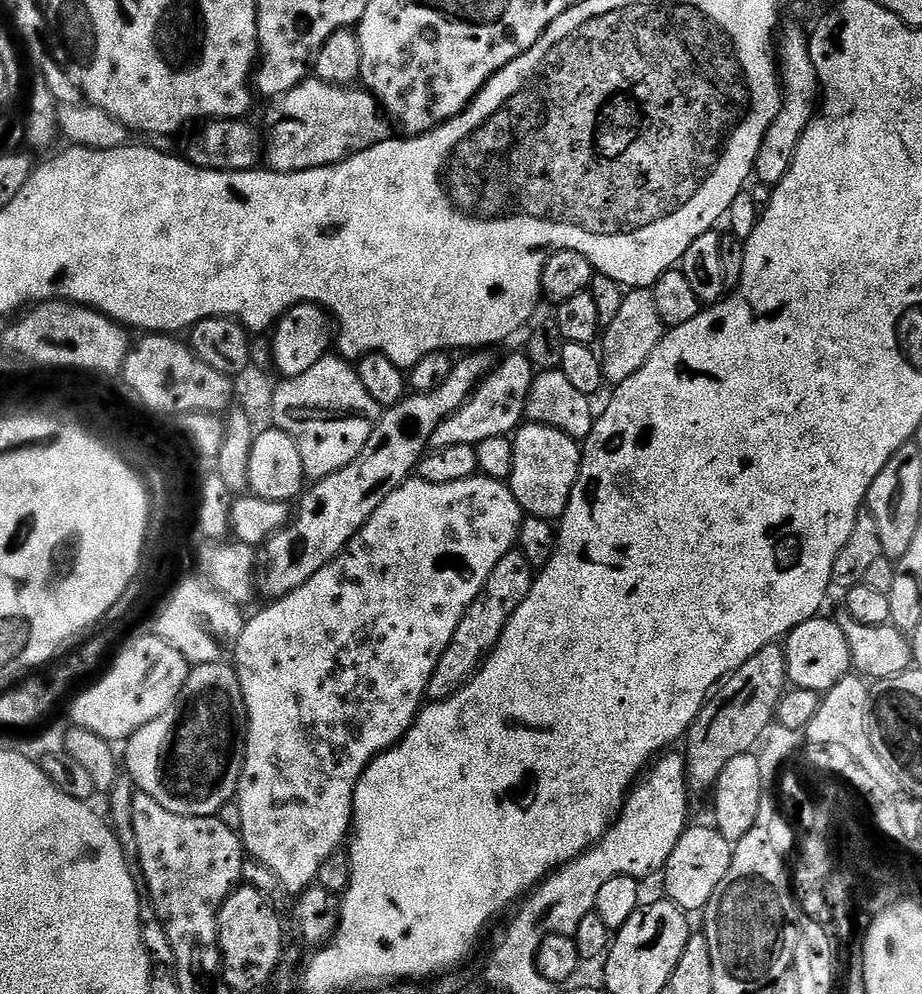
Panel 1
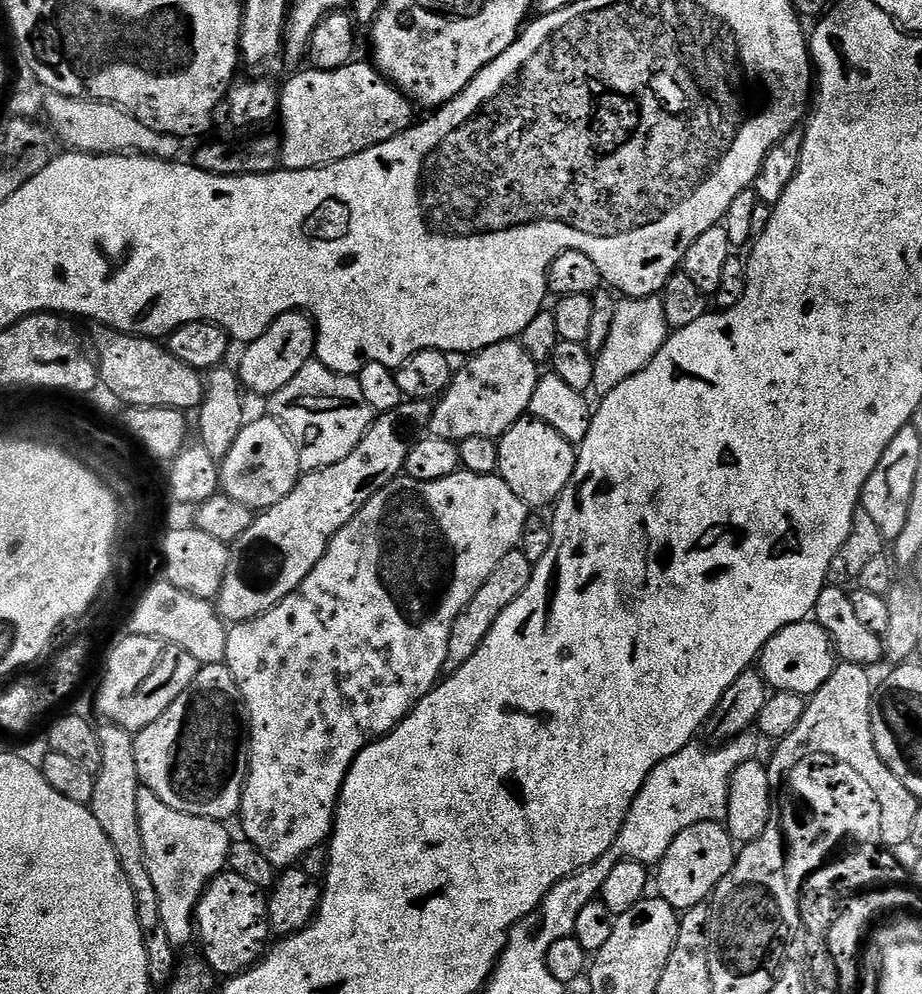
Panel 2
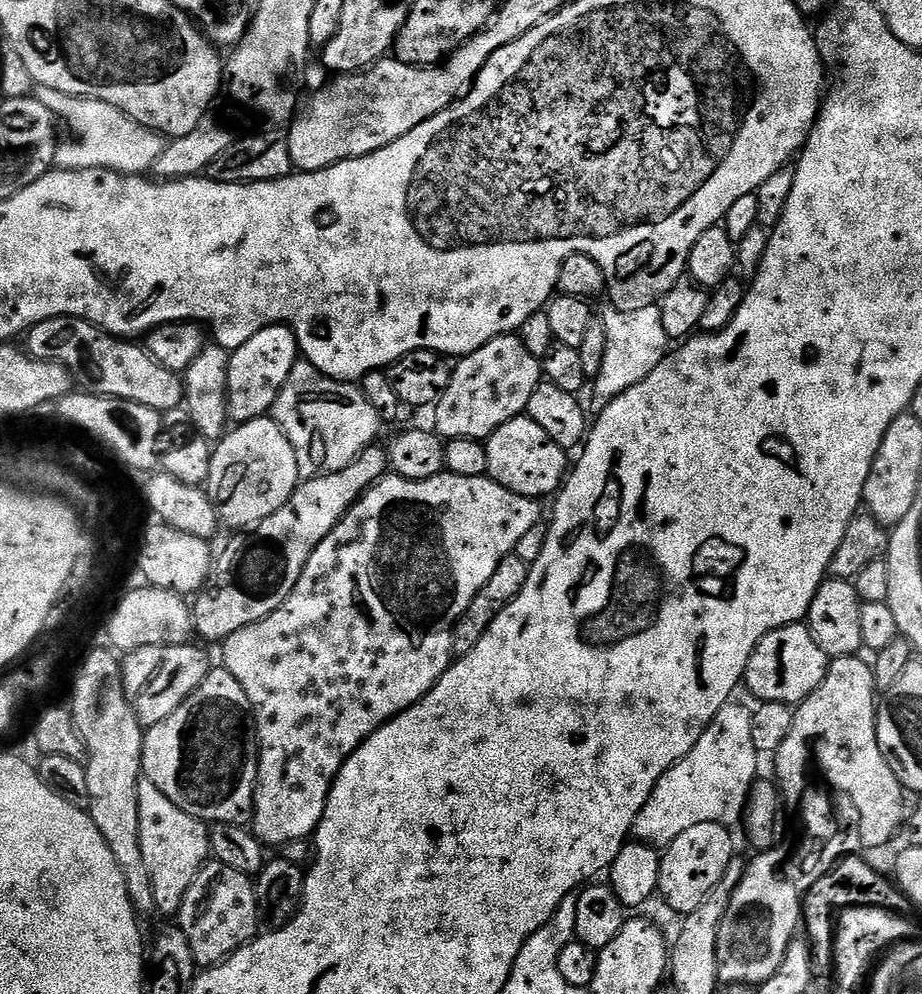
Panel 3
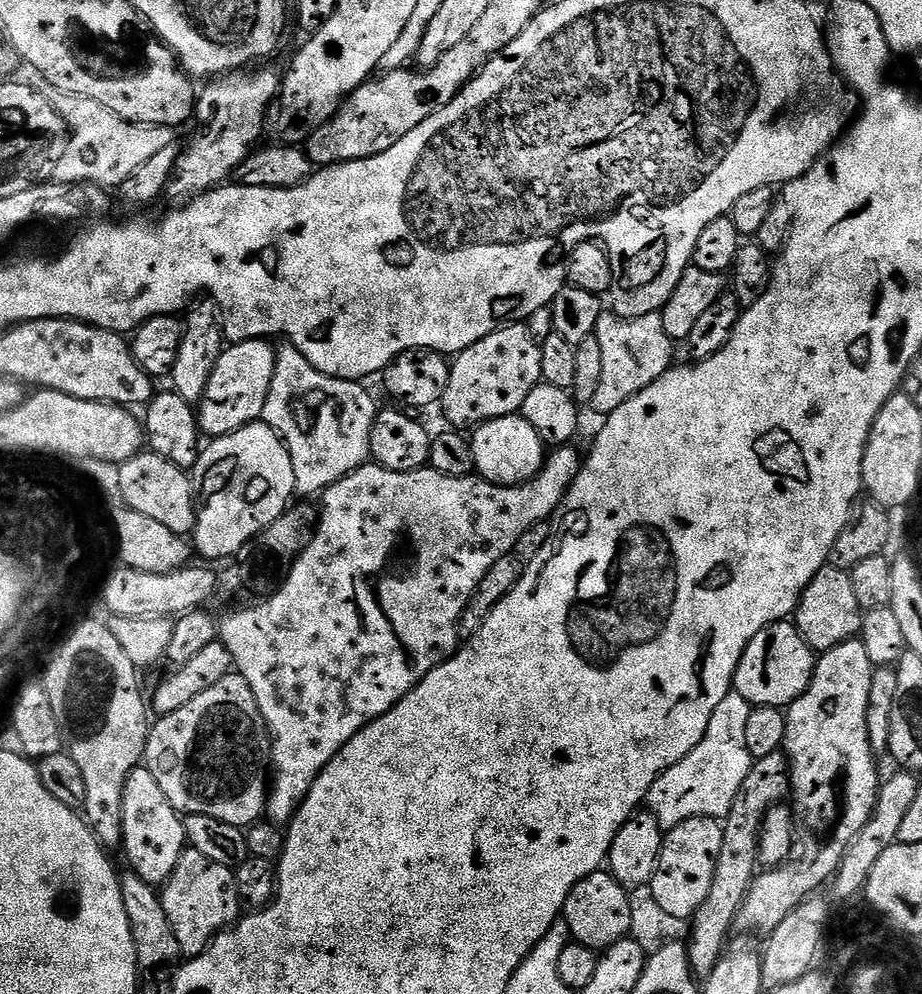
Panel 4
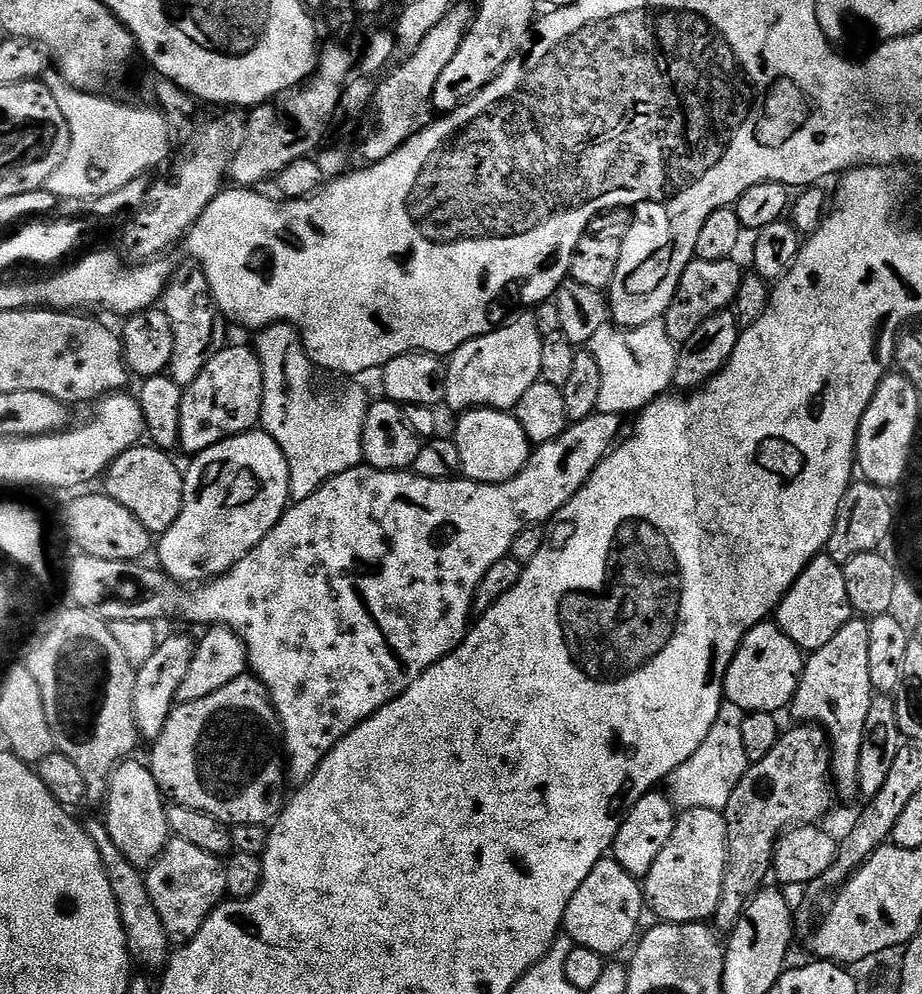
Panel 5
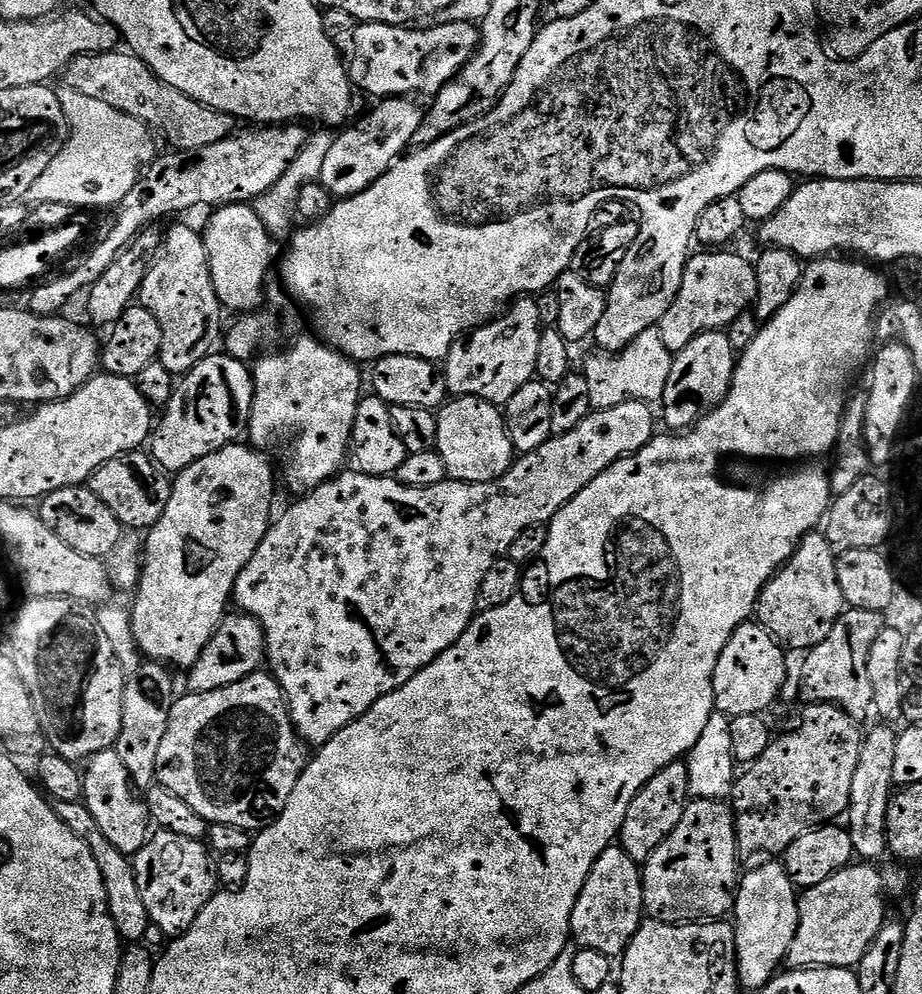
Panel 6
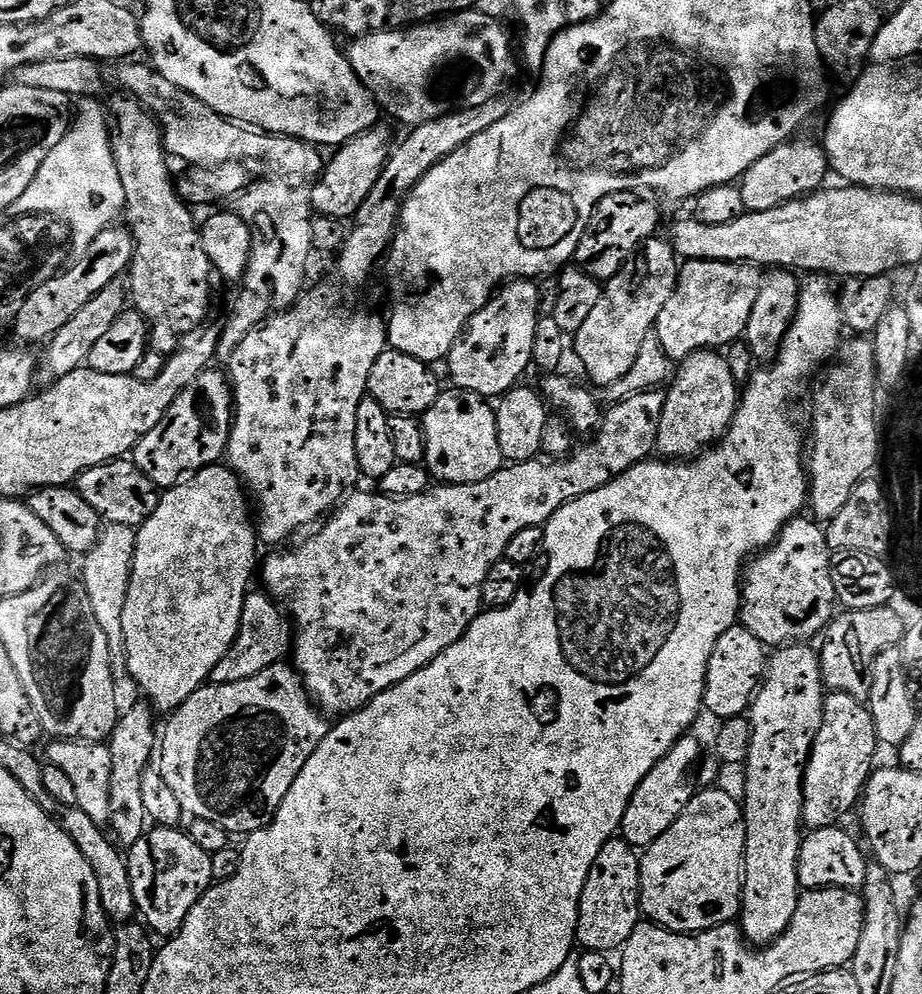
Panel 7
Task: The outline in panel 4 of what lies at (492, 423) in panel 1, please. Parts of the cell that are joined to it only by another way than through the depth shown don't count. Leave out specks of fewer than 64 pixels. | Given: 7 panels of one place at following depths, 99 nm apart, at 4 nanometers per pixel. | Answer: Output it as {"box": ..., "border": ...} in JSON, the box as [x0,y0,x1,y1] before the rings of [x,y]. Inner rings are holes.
{"box":[442,322,541,430],"border":[[[512,322],[482,338],[482,342],[474,342],[474,346],[462,350],[451,361],[450,382],[442,409],[453,429],[472,430],[494,418],[517,415],[522,402],[526,402],[526,394],[530,394],[541,380],[540,345],[532,337],[527,323]]]}

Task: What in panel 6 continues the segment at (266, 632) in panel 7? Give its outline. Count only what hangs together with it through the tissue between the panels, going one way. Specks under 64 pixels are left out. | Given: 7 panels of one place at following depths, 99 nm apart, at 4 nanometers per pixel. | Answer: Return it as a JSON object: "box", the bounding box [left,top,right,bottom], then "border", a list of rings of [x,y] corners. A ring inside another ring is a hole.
{"box":[187,615,266,692],"border":[[[225,615],[223,622],[220,623],[220,629],[214,634],[214,638],[210,638],[198,662],[192,668],[187,669],[188,692],[222,690],[226,686],[234,686],[234,682],[242,682],[242,678],[250,674],[261,671],[266,660],[262,626],[253,616],[232,615]]]}

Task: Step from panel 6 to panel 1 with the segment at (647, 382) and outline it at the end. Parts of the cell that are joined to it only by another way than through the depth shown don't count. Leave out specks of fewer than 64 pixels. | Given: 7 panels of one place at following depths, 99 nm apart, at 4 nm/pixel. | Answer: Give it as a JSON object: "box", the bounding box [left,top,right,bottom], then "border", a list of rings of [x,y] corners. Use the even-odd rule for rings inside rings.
{"box":[600,288,665,386],"border":[[[637,288],[627,291],[617,317],[607,325],[600,342],[605,381],[615,386],[636,373],[649,360],[665,331],[665,326],[658,316],[658,306],[655,305],[652,290]]]}

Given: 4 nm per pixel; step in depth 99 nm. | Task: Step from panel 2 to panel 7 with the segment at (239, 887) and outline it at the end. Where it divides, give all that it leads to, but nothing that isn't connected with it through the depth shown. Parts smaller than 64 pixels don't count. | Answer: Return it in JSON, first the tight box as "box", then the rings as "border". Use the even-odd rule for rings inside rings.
{"box":[126,826,214,937],"border":[[[152,826],[142,838],[138,838],[138,842],[134,842],[132,848],[127,849],[126,859],[139,919],[157,937],[175,936],[186,922],[190,910],[194,910],[196,903],[208,893],[214,883],[211,855],[200,849],[188,837],[187,831]]]}

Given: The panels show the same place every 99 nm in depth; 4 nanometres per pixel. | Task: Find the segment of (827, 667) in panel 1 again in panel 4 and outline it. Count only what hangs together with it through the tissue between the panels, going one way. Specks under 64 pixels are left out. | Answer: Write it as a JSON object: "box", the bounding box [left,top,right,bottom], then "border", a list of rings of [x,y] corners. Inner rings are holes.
{"box":[735,623,817,709],"border":[[[795,623],[771,624],[754,634],[746,646],[736,667],[735,691],[742,693],[746,702],[753,706],[787,709],[810,686],[817,659],[817,653],[808,645]]]}

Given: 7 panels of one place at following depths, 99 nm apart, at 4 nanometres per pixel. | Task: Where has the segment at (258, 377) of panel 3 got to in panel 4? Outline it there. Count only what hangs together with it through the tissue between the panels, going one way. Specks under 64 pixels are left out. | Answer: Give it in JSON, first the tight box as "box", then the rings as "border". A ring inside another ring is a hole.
{"box":[198,338,276,438],"border":[[[244,338],[241,344],[229,343],[218,358],[214,370],[208,379],[208,386],[204,391],[204,399],[198,404],[199,431],[205,437],[215,438],[225,436],[247,424],[255,424],[263,417],[266,398],[270,394],[270,382],[274,378],[276,369],[275,347],[271,348],[269,341],[264,338]]]}

